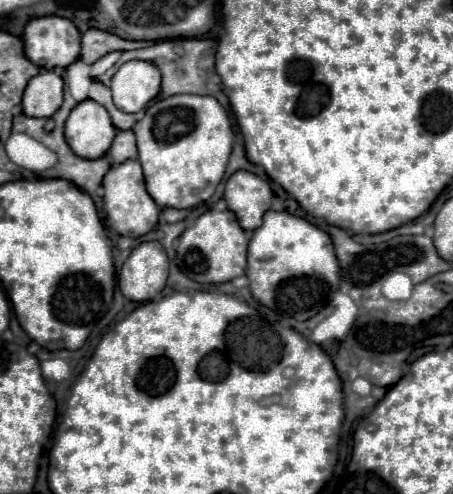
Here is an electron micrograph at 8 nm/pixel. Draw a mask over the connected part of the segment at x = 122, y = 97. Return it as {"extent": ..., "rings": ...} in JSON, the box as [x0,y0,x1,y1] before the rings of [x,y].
{"extent":[112,61,160,113],"rings":[[[128,61],[112,77],[114,105],[124,113],[142,111],[160,91],[160,71],[148,61]]]}

